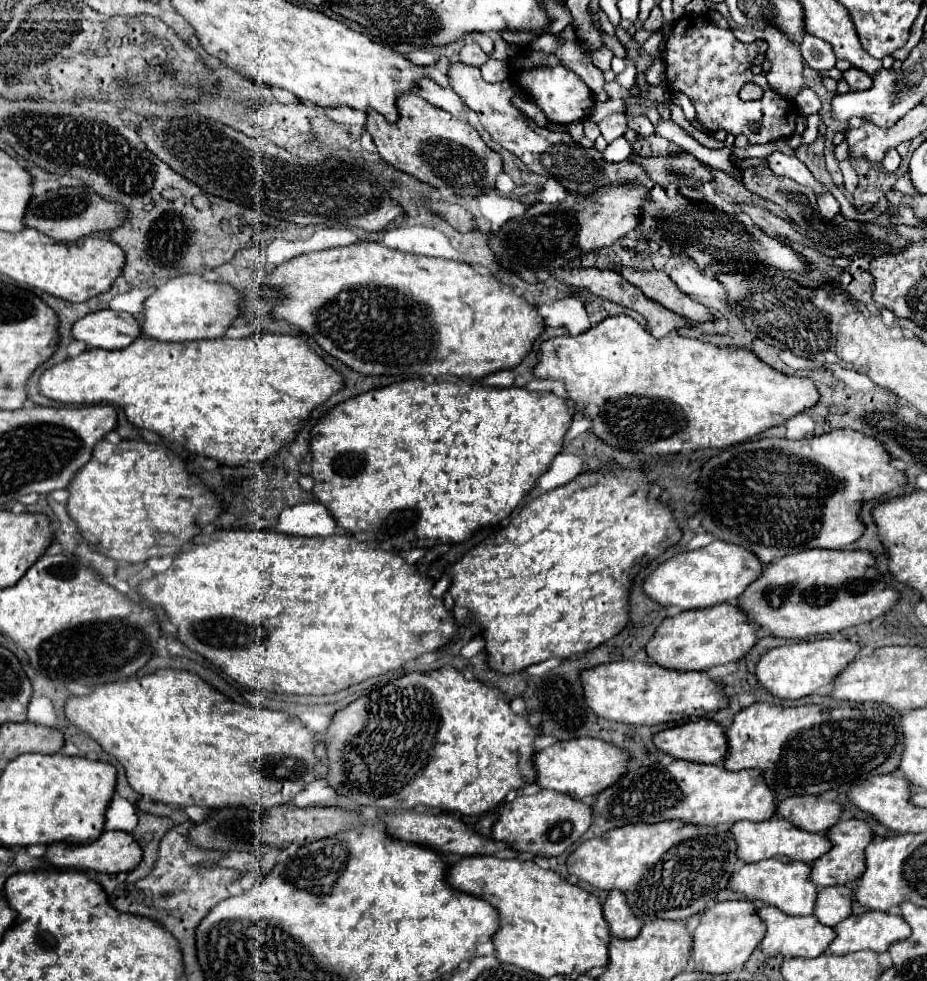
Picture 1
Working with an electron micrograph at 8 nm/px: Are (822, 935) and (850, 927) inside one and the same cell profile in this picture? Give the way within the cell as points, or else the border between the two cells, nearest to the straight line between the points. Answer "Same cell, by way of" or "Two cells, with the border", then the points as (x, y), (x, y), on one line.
Two cells, with the border (826, 953), (826, 951), (829, 949), (829, 946), (831, 945), (831, 942), (833, 942), (833, 940), (836, 938), (836, 932), (834, 927)

